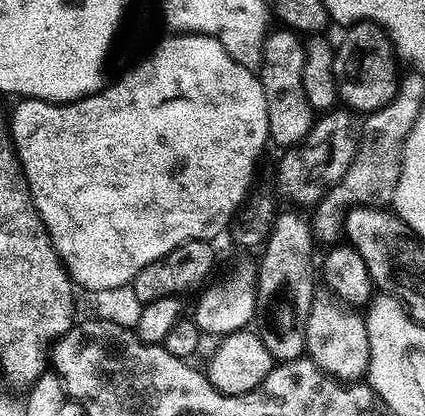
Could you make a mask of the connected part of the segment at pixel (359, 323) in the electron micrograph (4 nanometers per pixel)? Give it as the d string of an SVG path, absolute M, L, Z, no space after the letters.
M317 289L303 319L303 347L321 370L342 381L357 381L369 370L366 316L346 305L329 289Z

